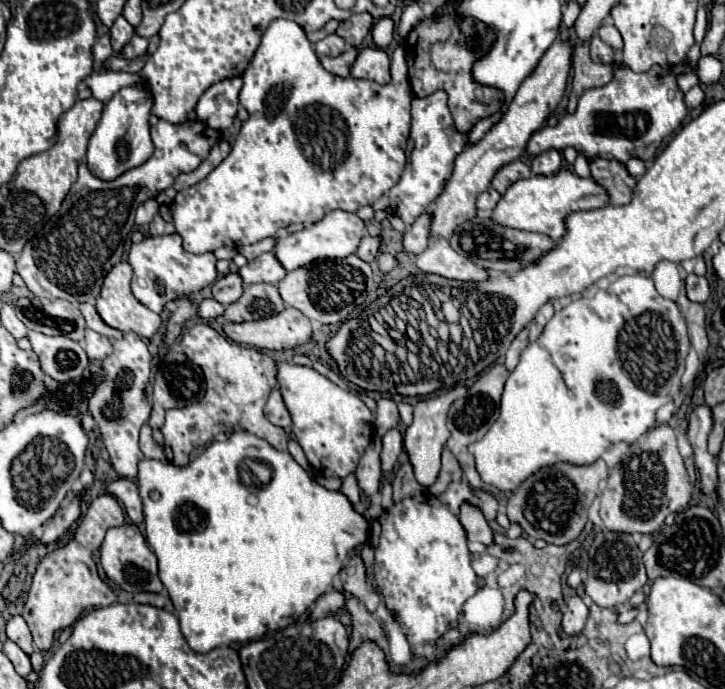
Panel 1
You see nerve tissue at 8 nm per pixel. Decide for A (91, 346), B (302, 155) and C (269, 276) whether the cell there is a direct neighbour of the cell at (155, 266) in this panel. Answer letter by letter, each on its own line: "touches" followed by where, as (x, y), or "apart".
A: apart
B: touches (197, 253)
C: apart

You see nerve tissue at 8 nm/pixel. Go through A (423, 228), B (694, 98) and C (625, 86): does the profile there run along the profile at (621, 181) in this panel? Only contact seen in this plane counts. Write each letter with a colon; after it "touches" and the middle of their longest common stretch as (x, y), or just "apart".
A: apart
B: apart
C: touches (608, 158)

